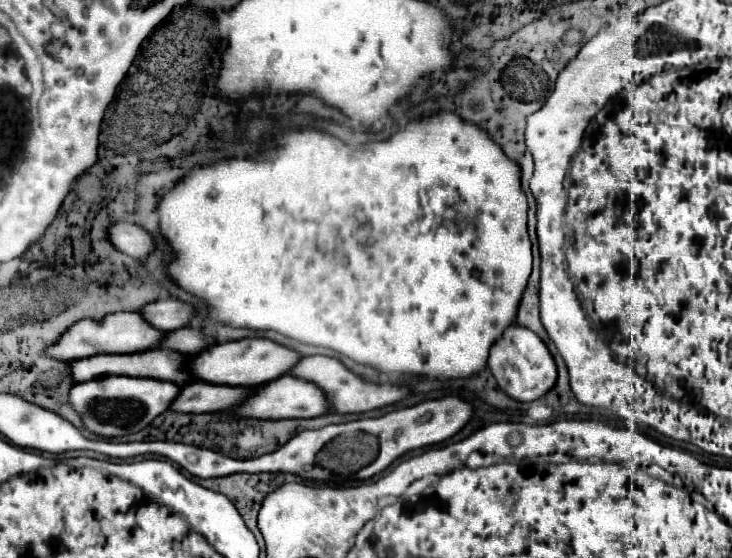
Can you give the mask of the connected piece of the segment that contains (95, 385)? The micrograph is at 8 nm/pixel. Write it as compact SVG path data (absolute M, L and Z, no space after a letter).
M105 376L101 380L89 380L89 382L75 384L69 390L69 404L79 414L83 426L89 432L105 436L105 438L117 438L117 436L135 434L135 432L147 428L161 412L165 412L169 408L169 400L173 400L173 396L177 396L177 392L179 392L179 386L173 382L167 382L167 380L131 378L131 376Z

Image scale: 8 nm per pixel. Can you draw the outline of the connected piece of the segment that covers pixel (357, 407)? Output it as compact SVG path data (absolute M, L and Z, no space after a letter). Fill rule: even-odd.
M307 356L303 360L299 360L291 370L289 376L297 376L301 380L309 380L313 384L317 384L329 404L329 412L337 412L337 414L361 414L361 412L369 412L375 408L383 408L389 404L399 402L407 390L405 388L397 388L391 384L369 384L363 382L359 376L355 376L353 372L349 372L339 360L335 358L327 358L327 356Z

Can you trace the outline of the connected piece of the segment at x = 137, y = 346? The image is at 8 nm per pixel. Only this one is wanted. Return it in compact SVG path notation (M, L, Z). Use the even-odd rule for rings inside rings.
M115 312L99 322L85 318L77 324L71 324L71 328L67 328L67 332L63 332L63 336L55 340L55 344L45 348L45 356L53 360L79 360L97 354L135 354L155 348L161 336L165 336L165 332L159 332L145 324L139 312Z

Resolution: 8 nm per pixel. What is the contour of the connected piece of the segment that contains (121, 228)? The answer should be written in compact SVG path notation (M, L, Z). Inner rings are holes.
M115 222L107 228L107 240L123 254L143 258L153 252L153 238L143 228L131 222Z

